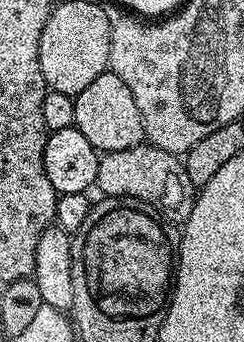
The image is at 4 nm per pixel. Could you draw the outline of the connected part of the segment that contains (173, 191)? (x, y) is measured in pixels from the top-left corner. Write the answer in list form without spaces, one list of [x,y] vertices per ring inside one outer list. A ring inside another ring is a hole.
[[[150,143],[134,145],[125,151],[102,154],[99,158],[95,185],[107,197],[128,197],[131,200],[128,202],[150,207],[168,222],[176,223],[189,219],[197,196],[197,186],[189,179],[186,164],[176,154],[161,151]]]

